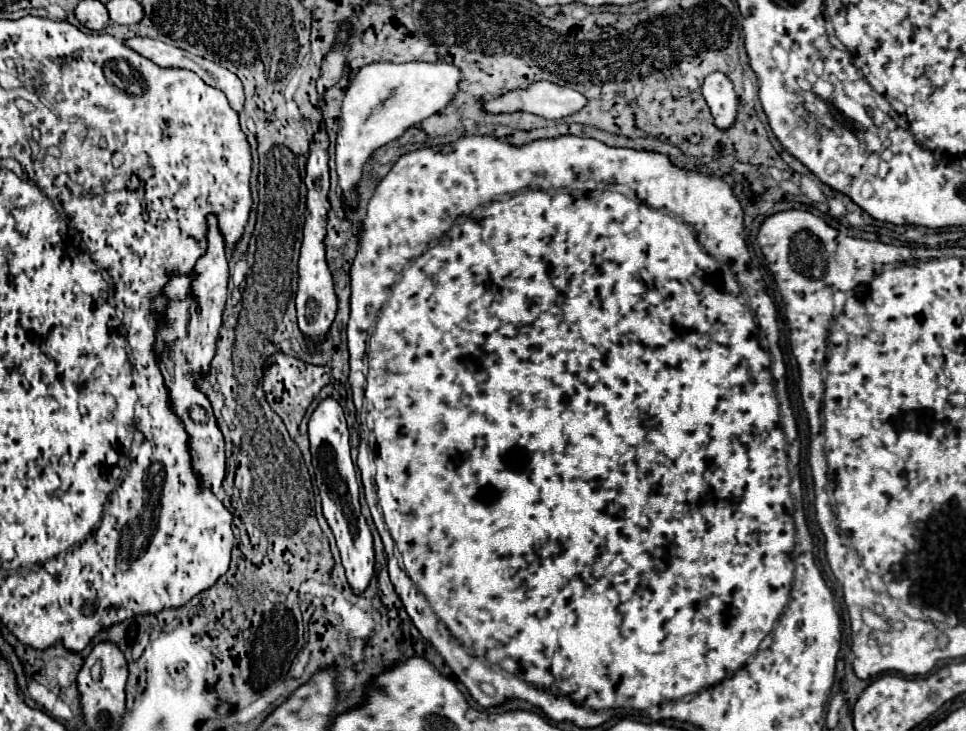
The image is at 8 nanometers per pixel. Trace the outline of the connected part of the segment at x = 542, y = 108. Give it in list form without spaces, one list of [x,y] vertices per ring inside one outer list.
[[[534,81],[534,85],[528,85],[526,89],[512,89],[498,97],[484,99],[482,111],[490,115],[526,111],[544,119],[562,119],[580,111],[584,105],[584,95],[574,89],[550,81]]]

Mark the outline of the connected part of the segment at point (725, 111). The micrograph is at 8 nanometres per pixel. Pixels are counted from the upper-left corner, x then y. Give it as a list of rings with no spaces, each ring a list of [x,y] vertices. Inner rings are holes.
[[[718,71],[708,75],[702,85],[702,95],[712,111],[716,127],[728,129],[734,123],[736,105],[738,105],[738,99],[736,99],[730,79]]]

